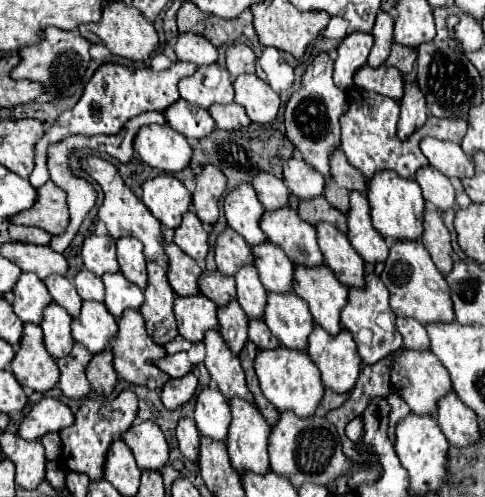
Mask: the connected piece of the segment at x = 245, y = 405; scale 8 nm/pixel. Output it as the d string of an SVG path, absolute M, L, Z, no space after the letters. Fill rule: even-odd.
M231 398L229 406L233 420L229 424L225 442L233 468L239 474L243 470L265 474L269 470L269 424L253 402Z

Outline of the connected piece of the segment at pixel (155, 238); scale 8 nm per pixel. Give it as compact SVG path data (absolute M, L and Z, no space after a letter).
M81 156L81 168L103 188L103 196L105 196L105 198L103 198L103 204L99 206L97 216L99 216L99 220L107 226L109 234L111 234L115 240L121 238L121 236L135 236L137 240L141 240L141 244L143 244L143 254L145 254L145 258L149 258L149 260L153 260L153 254L163 254L165 250L163 250L163 244L161 244L161 240L163 240L161 224L159 224L159 222L155 220L155 216L143 206L143 202L125 186L125 182L121 180L117 168L115 168L111 162L99 158L99 156Z

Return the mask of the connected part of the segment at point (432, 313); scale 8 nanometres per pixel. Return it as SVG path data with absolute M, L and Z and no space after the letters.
M419 240L393 242L385 260L385 270L381 272L381 280L391 294L391 310L397 316L411 316L421 324L455 320L453 304L449 300L449 286L445 284L441 272L433 266L429 252L425 252L425 246Z

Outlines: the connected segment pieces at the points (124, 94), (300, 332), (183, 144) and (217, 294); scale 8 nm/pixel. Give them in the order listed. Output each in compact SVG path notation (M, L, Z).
M175 62L171 68L167 70L161 70L161 72L155 72L147 66L143 68L133 68L133 66L123 66L123 64L101 64L95 74L91 76L91 80L87 82L85 86L85 92L83 96L79 98L79 102L63 112L47 130L45 134L41 136L41 140L37 140L33 152L35 152L35 168L29 176L29 182L39 188L41 184L45 184L49 180L49 172L45 168L45 148L57 140L63 140L65 136L71 136L71 134L87 134L87 136L93 136L93 134L113 134L117 130L123 128L123 124L141 114L141 112L147 112L147 110L157 110L157 112L163 112L169 104L173 104L177 98L179 98L179 92L177 92L177 84L181 78L185 76L191 76L193 72L197 70L195 64L189 64L189 62Z
M269 292L263 320L283 346L305 350L307 336L313 330L313 318L305 300L301 300L295 292Z
M167 124L141 126L133 140L133 148L145 164L161 172L179 172L189 166L193 156L185 136L173 132Z
M203 270L197 286L201 290L201 294L205 294L209 300L213 300L217 306L225 306L229 300L235 298L235 284L231 276L221 274L219 270L211 272L211 270Z

